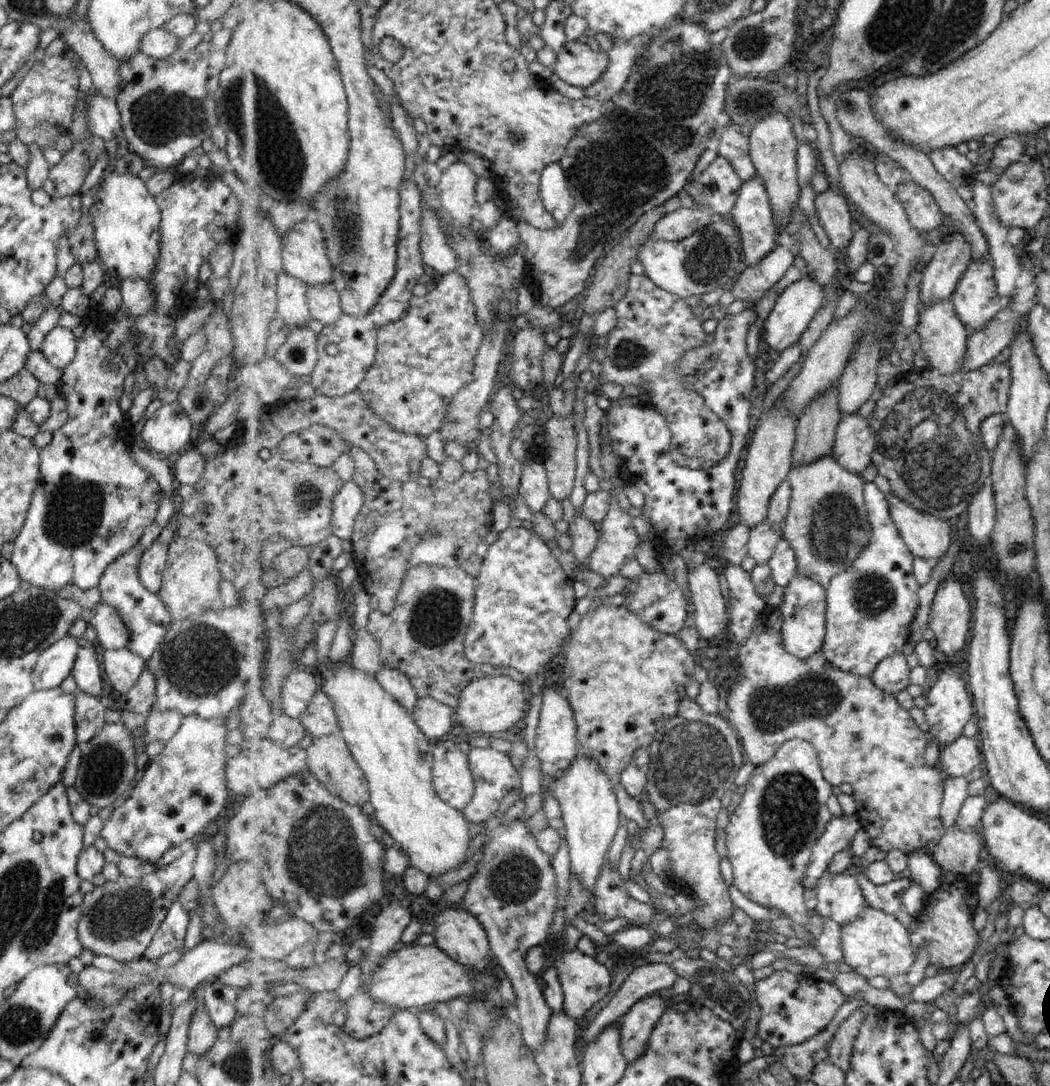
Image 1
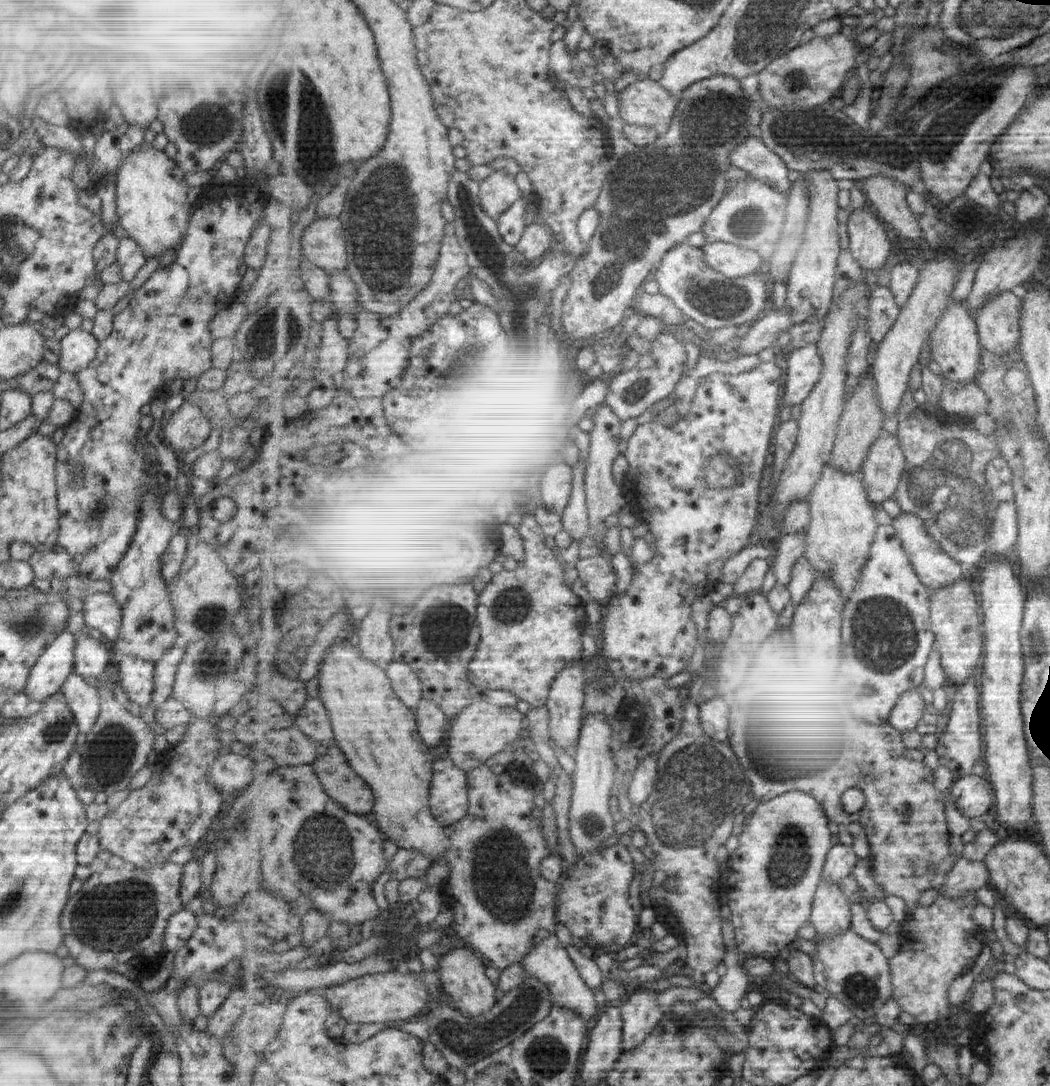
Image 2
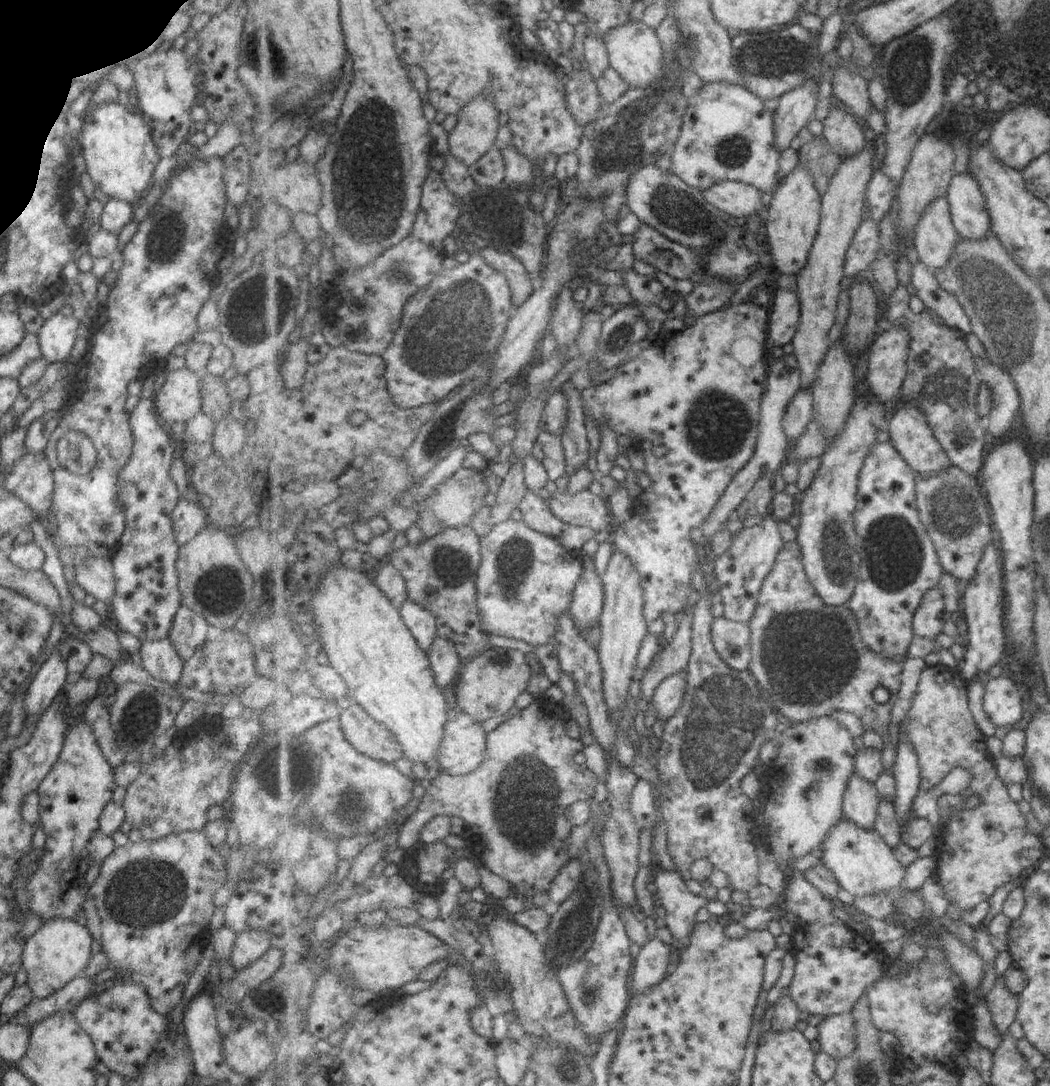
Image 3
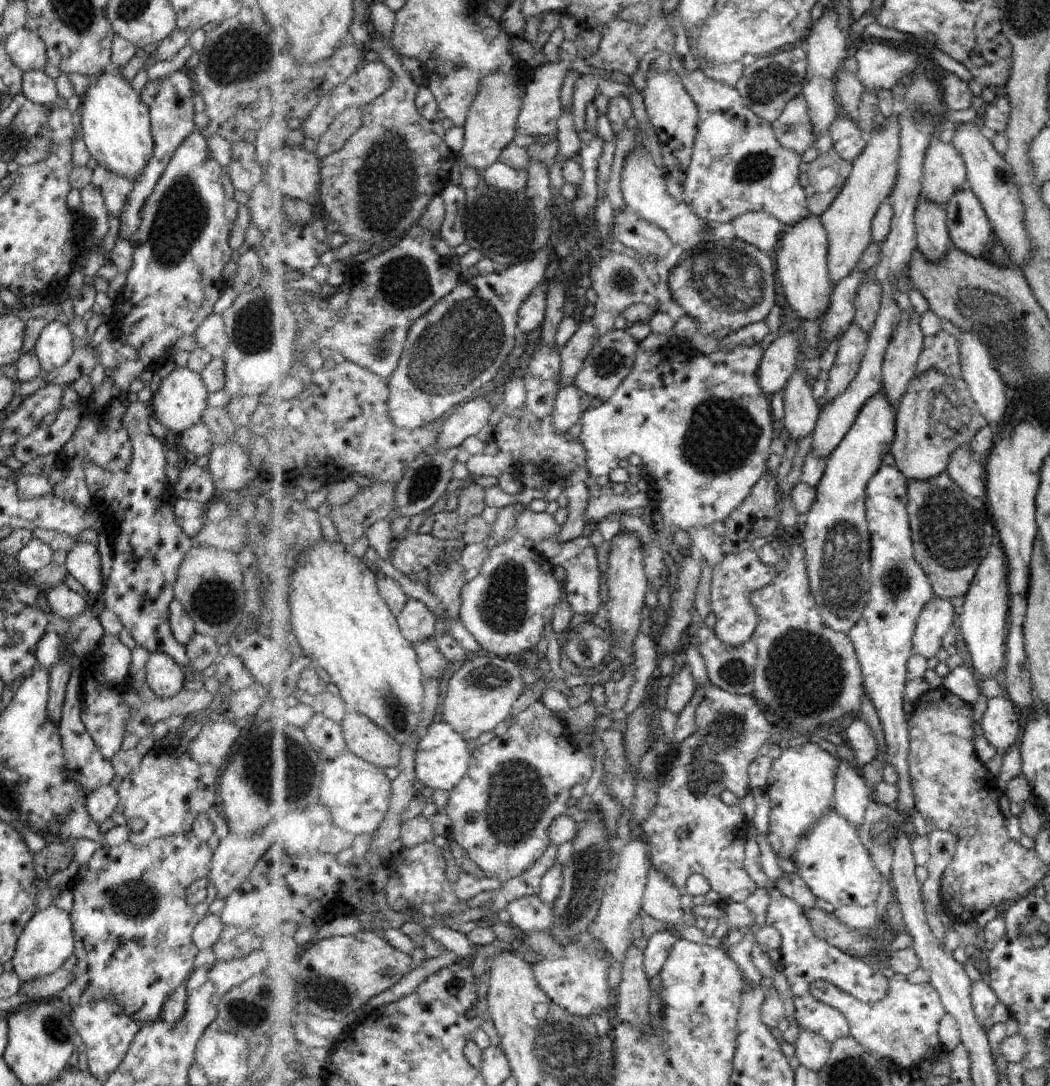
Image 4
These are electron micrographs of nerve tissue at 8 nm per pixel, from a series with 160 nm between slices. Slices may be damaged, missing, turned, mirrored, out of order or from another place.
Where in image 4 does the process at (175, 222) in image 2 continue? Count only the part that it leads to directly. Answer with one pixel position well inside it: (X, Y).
(115, 126)

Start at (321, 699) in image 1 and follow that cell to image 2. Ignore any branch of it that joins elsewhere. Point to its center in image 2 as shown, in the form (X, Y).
(314, 720)

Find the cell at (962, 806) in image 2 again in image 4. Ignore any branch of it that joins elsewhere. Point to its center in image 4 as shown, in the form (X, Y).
(1001, 723)

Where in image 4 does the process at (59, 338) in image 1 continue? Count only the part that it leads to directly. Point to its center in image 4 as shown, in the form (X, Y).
(55, 343)

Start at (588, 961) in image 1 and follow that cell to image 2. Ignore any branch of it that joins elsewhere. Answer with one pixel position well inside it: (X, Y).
(549, 961)

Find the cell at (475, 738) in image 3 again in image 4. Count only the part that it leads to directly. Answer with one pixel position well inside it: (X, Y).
(443, 761)

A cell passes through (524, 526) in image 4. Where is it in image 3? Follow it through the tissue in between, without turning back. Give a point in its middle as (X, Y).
(586, 509)

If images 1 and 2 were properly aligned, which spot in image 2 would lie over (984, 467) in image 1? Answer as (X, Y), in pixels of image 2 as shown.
(1005, 515)

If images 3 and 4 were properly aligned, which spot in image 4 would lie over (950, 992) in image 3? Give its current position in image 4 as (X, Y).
(937, 1017)

